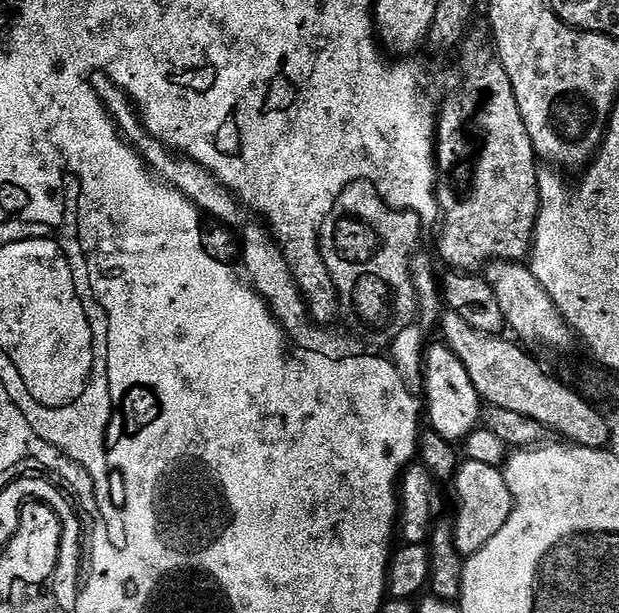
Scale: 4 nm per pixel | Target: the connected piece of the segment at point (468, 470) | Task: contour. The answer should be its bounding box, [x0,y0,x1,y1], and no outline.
[452,459,513,557]

